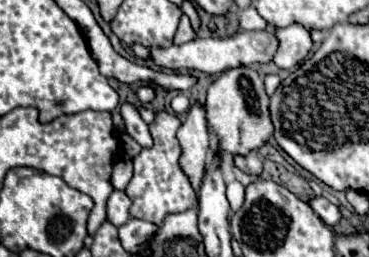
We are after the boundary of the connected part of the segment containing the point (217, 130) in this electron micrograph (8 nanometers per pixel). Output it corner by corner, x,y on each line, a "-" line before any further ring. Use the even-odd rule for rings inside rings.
235,67
225,71
207,91
207,121
211,133
217,139
217,153
237,155
259,149
273,135
273,125
269,119
269,97
263,87
263,79
251,67

